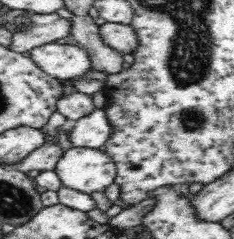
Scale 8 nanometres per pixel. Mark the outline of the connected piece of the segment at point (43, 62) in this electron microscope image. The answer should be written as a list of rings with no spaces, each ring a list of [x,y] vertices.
[[[69,43],[37,46],[30,50],[30,57],[43,72],[59,80],[79,78],[92,68],[87,51]]]

